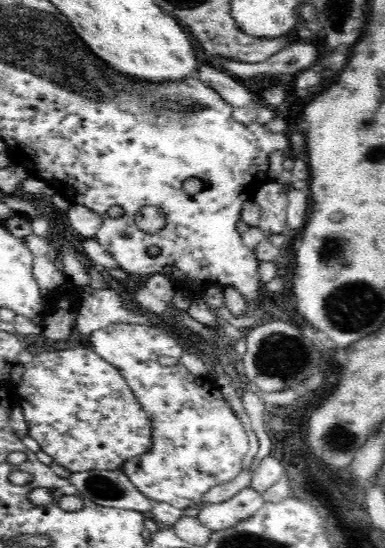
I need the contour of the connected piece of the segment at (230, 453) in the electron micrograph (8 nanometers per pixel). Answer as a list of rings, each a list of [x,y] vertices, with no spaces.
[[[111,323],[104,330],[90,334],[94,352],[120,371],[128,386],[134,392],[143,411],[152,423],[152,445],[150,449],[132,457],[124,463],[122,472],[130,482],[152,501],[174,505],[178,509],[200,507],[202,496],[216,485],[233,481],[243,471],[242,459],[248,453],[248,437],[240,419],[235,415],[228,401],[220,392],[220,387],[207,377],[195,377],[180,363],[179,365],[160,365],[160,357],[180,359],[184,349],[170,333],[159,325],[140,325],[138,323]]]

